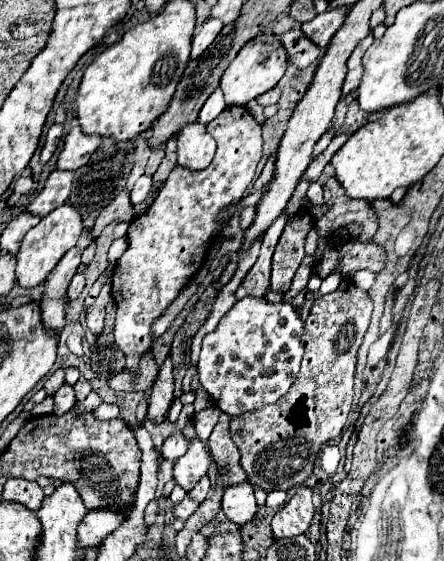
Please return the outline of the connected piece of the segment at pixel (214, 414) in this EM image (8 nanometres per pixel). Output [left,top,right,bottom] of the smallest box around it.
[193,406,221,442]

